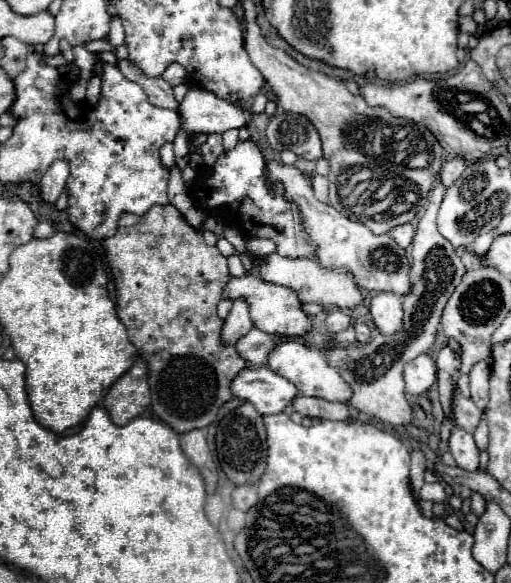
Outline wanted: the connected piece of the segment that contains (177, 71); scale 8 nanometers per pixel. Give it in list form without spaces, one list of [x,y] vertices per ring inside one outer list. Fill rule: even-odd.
[[[172,63],[166,67],[166,71],[162,73],[162,77],[170,83],[170,85],[178,85],[178,83],[184,83],[186,81],[186,69],[178,63]]]

